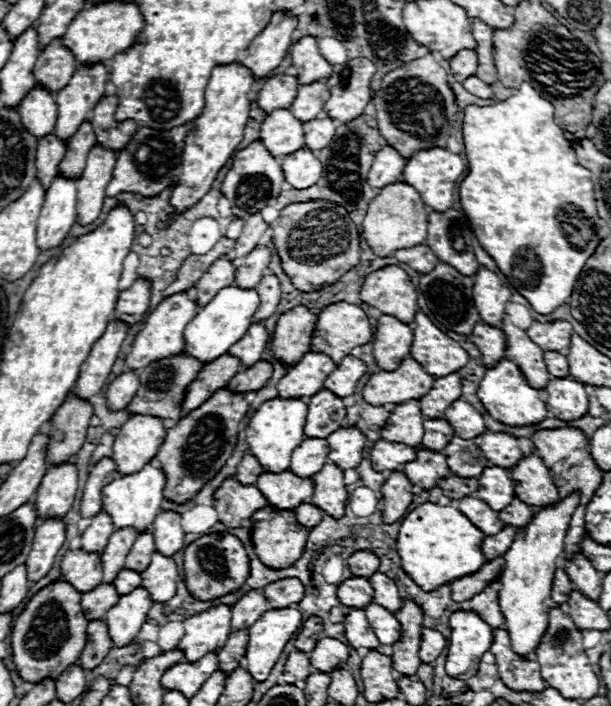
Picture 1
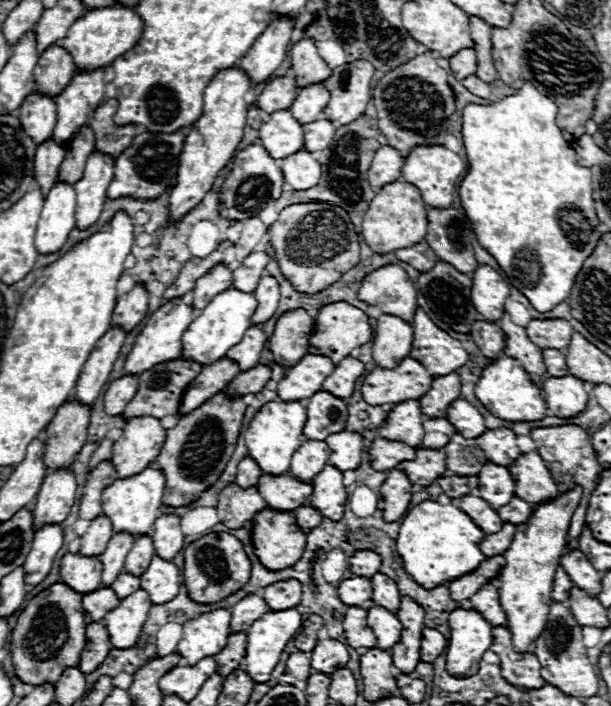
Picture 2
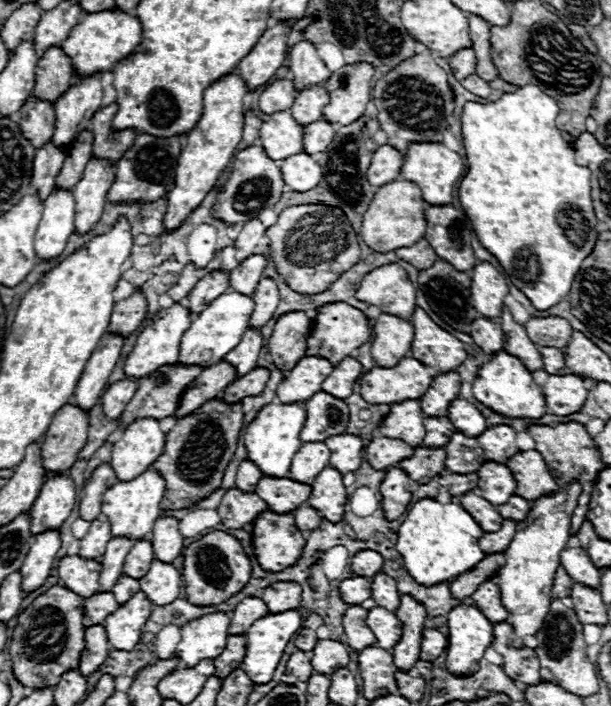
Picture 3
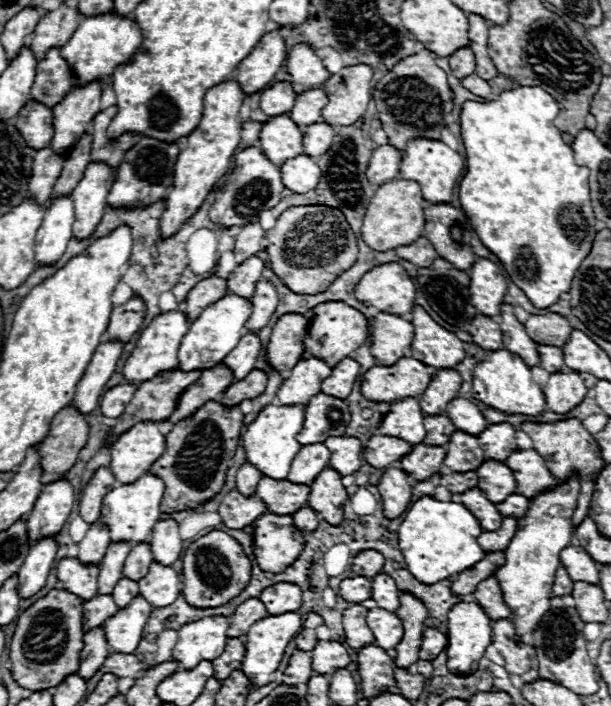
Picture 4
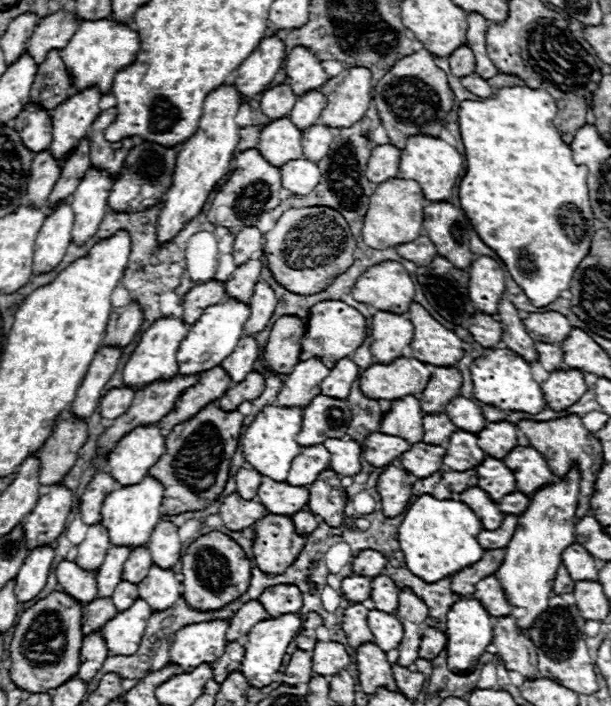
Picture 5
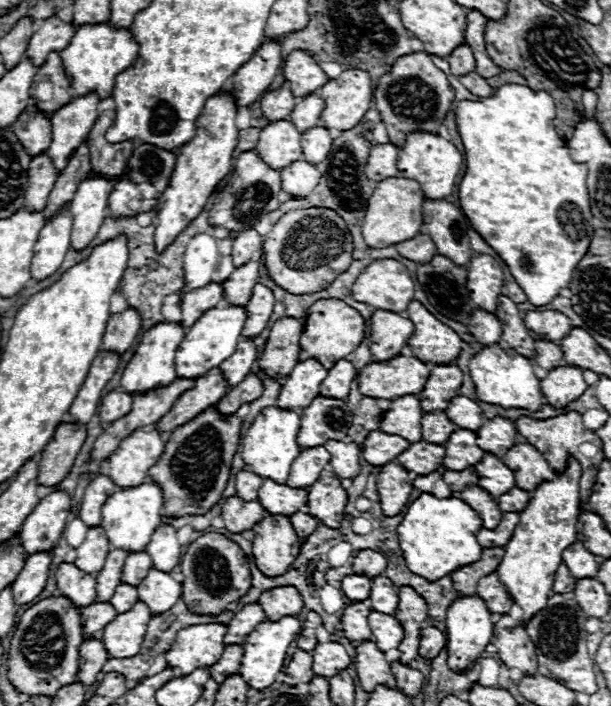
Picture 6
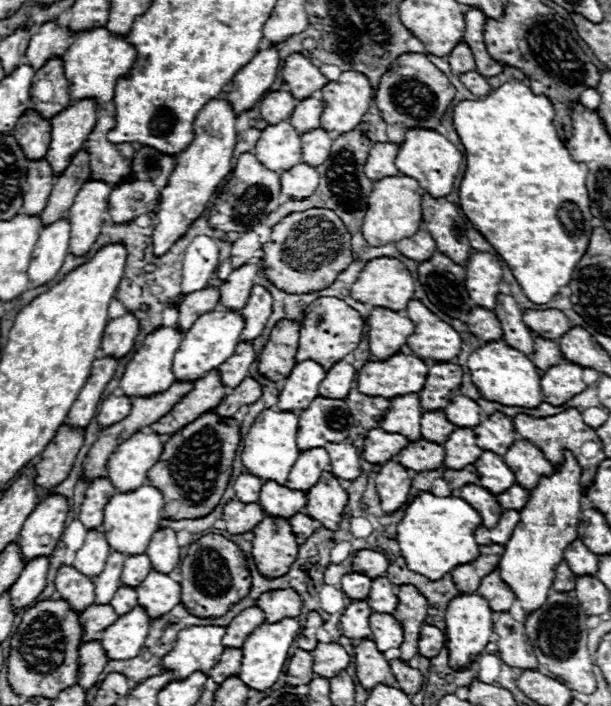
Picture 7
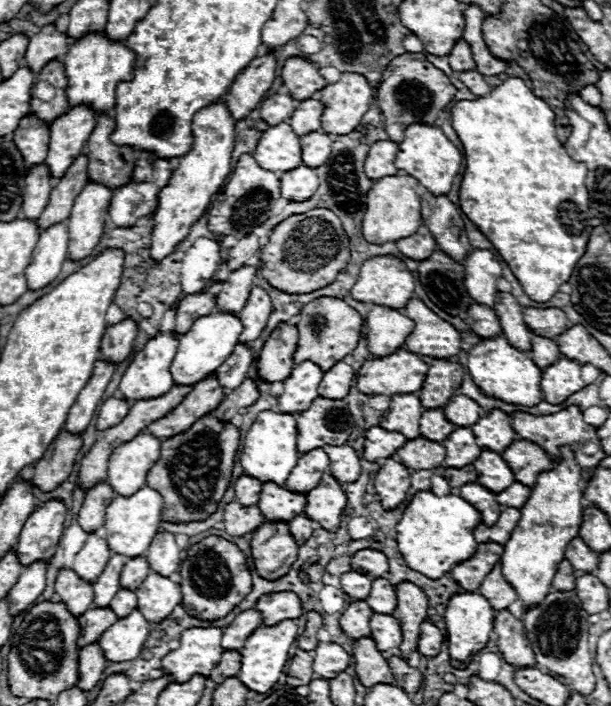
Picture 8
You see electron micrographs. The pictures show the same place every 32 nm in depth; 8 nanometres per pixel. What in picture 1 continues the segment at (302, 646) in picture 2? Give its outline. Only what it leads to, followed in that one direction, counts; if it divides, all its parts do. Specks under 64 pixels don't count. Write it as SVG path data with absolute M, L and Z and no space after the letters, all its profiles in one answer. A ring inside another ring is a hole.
M310 616L304 624L300 634L296 636L296 648L302 652L312 652L314 644L318 642L318 632L322 630L322 618L320 616Z

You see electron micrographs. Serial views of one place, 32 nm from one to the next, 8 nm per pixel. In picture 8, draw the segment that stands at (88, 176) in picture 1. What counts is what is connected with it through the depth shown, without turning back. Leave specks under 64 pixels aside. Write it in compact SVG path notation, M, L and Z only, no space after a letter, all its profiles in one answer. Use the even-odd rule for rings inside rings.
M86 184L74 200L68 218L68 258L78 262L90 256L102 238L102 228L108 220L112 190L102 184Z

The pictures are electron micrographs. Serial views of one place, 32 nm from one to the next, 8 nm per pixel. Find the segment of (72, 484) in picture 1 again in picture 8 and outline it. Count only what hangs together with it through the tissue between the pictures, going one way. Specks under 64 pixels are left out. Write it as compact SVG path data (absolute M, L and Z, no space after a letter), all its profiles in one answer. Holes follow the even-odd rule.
M48 500L42 508L30 514L16 544L18 560L22 560L24 568L38 560L50 564L64 532L64 520L66 506L58 500Z

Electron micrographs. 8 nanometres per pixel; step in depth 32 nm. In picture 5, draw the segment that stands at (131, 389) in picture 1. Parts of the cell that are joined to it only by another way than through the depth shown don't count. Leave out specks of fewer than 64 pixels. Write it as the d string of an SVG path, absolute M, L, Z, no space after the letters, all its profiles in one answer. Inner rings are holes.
M114 388L100 400L100 416L106 420L116 420L122 416L134 398L134 390L130 388Z

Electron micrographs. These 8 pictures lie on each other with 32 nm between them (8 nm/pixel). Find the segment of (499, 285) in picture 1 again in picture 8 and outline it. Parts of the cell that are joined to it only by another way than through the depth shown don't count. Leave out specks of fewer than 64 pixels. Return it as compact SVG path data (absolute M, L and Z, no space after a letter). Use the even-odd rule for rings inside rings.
M474 248L464 258L464 272L466 272L466 290L468 294L484 306L494 306L496 302L496 280L502 276L502 268L498 258L490 250Z

